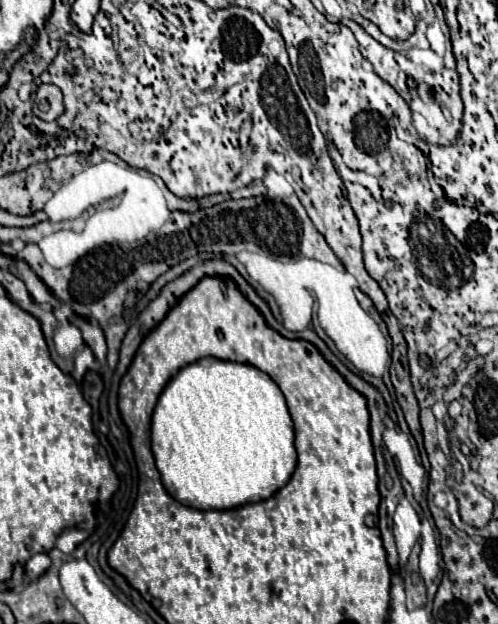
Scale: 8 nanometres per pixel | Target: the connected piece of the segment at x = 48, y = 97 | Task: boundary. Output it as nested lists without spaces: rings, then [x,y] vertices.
[[[41,84],[33,100],[33,112],[45,122],[55,122],[65,112],[61,90],[53,84]]]

